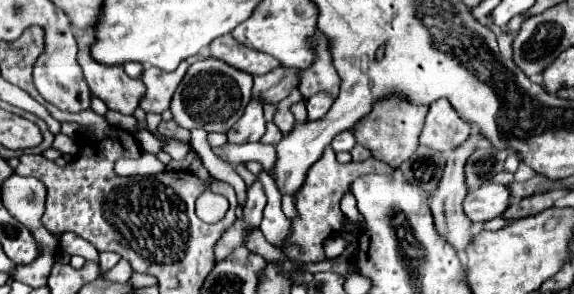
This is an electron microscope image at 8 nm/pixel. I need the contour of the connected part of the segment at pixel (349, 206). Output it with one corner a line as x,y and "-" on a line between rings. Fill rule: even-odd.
346,192
344,194
344,198
342,198
342,212
346,212
346,216
350,218
350,220
354,220
354,222
362,222
362,216
358,214
358,210
356,210
356,200
354,200
354,196
350,194
350,192

